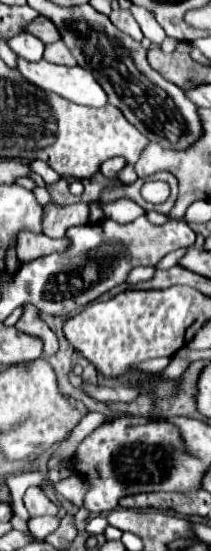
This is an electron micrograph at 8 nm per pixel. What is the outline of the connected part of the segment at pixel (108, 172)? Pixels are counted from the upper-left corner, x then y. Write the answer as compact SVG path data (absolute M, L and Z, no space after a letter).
M108 159L104 165L102 165L102 175L110 181L116 181L118 179L118 171L122 171L124 167L124 159Z

